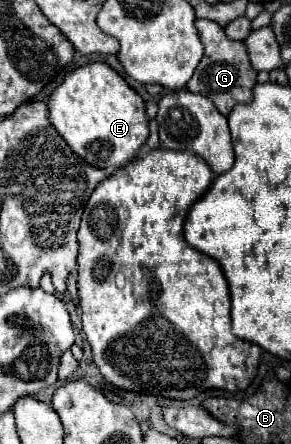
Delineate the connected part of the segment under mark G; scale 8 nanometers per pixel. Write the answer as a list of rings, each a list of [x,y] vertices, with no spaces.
[[[196,20],[196,28],[200,30],[200,38],[204,44],[204,58],[200,60],[194,76],[188,82],[188,90],[208,96],[220,114],[230,114],[236,104],[248,104],[252,100],[252,88],[256,86],[258,72],[252,68],[244,42],[230,40],[226,32],[212,20]]]

